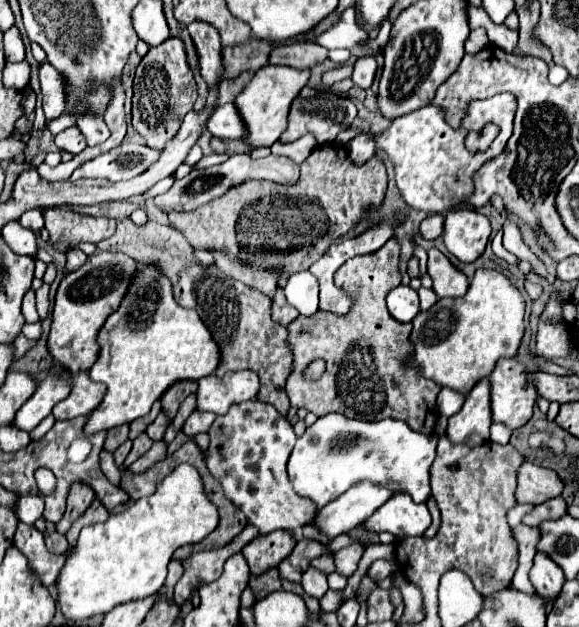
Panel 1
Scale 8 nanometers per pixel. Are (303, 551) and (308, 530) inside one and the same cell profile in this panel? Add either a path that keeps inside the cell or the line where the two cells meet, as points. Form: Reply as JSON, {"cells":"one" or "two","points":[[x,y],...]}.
{"cells":"two","points":[[300,537],[308,541],[317,540],[317,542],[321,542],[321,544],[325,546],[330,546]]}

